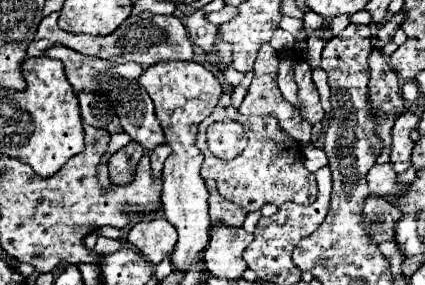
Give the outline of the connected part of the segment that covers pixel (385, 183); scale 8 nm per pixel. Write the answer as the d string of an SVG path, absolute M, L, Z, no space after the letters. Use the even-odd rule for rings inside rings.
M392 163L375 164L368 173L368 187L372 195L386 197L388 193L404 193L408 187L400 187L396 183L397 174L393 170Z

